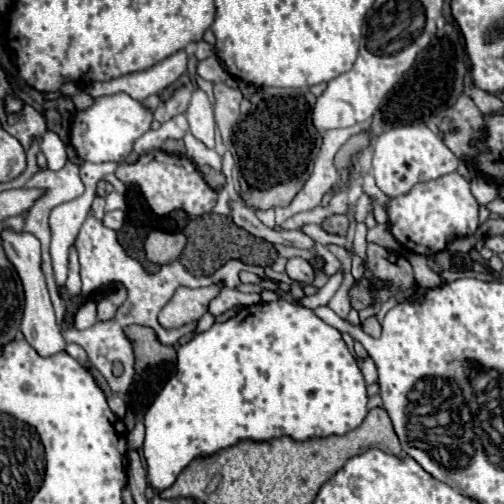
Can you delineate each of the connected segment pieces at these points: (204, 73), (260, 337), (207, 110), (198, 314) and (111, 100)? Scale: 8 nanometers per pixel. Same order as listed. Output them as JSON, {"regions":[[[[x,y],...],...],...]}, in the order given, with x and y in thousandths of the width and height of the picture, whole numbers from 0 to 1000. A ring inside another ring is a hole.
{"regions":[[[[413,111],[409,119],[401,119],[393,127],[393,147],[417,163],[444,163],[452,155],[452,143],[444,139],[440,123],[429,111]]],[[[548,595],[548,599],[512,599],[504,607],[488,607],[480,611],[464,631],[440,639],[440,643],[425,643],[413,659],[389,663],[377,679],[369,679],[365,687],[353,687],[353,734],[349,746],[341,746],[333,754],[333,762],[321,770],[321,778],[313,782],[313,790],[306,794],[306,802],[294,810],[290,825],[286,825],[286,845],[290,845],[290,869],[286,869],[286,909],[290,909],[290,937],[294,937],[294,960],[306,972],[325,972],[333,968],[349,944],[385,913],[385,909],[413,909],[425,905],[429,897],[456,889],[480,873],[500,873],[500,877],[532,877],[540,869],[560,869],[560,865],[575,865],[579,873],[603,877],[615,869],[651,869],[655,861],[687,861],[702,849],[710,849],[718,841],[718,833],[730,821],[730,782],[726,782],[726,758],[722,746],[706,722],[706,710],[698,706],[698,698],[690,694],[687,679],[679,675],[679,663],[659,651],[655,643],[647,643],[643,635],[635,635],[615,611],[599,611],[587,607],[571,595]]],[[[385,179],[377,210],[369,218],[369,234],[377,246],[377,262],[413,294],[429,290],[429,246],[425,246],[425,230],[421,230],[421,206],[409,194],[409,187],[401,179]]],[[[437,563],[413,571],[353,571],[341,595],[321,611],[313,639],[329,651],[357,651],[401,631],[413,615],[413,599],[437,579]]],[[[246,187],[202,190],[190,194],[175,218],[151,222],[139,258],[139,286],[151,294],[155,310],[167,321],[238,321],[262,302],[262,282],[298,258],[298,242],[302,226],[274,198],[262,198]]]]}

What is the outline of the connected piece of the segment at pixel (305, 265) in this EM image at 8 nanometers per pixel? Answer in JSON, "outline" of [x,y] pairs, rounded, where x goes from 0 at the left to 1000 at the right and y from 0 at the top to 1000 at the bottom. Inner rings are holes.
{"outline":[[[575,512],[567,520],[567,544],[595,563],[619,563],[627,552],[627,540],[615,528],[615,520],[607,520],[599,512]]]}

